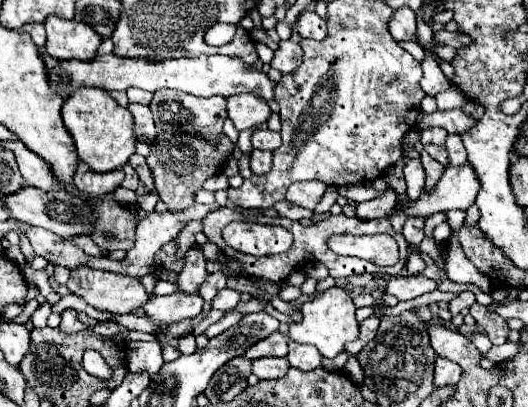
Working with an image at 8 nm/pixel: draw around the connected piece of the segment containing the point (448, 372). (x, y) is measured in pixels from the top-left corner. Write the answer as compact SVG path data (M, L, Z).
M436 359L436 369L434 369L434 387L446 387L446 385L456 385L462 375L460 365L456 365L450 359Z

